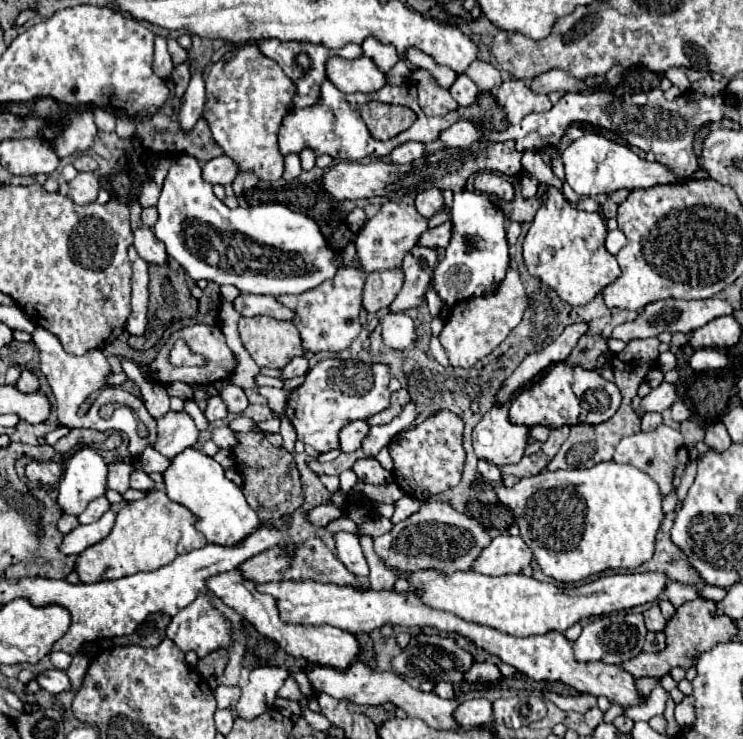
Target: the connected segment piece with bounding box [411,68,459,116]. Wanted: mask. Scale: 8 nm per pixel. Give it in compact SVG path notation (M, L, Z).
M417 68L417 70L411 72L411 78L413 78L413 82L417 84L417 90L419 90L421 110L427 116L445 116L447 112L457 110L459 104L451 98L449 90L441 88L427 70Z

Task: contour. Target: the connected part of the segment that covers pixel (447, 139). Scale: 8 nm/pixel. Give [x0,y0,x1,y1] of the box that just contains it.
[439,120,479,148]

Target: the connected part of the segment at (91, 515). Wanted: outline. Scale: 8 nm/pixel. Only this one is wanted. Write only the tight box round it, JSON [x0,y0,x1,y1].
[79,496,109,524]

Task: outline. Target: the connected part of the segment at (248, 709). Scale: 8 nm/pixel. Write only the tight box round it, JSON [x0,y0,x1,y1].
[237,666,289,720]

